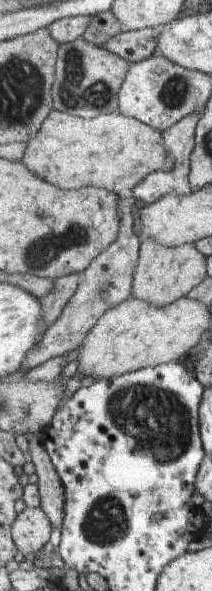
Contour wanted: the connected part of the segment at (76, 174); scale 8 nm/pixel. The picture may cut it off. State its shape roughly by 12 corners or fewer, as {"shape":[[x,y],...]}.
{"shape":[[54,109],[21,160],[61,189],[120,196],[174,167],[121,111]]}

